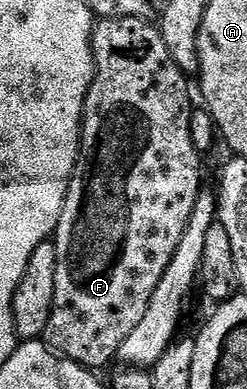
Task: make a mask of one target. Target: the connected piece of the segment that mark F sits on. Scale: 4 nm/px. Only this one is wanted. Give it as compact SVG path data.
M110 18L97 21L92 32L92 55L96 61L96 75L92 78L88 89L88 99L84 101L80 158L76 161L76 170L72 173L72 181L68 184L64 211L54 235L58 252L58 268L54 276L54 309L43 341L61 358L68 358L72 362L77 362L79 366L86 366L96 372L99 371L99 366L106 365L111 358L115 359L119 355L126 336L134 332L134 328L142 321L146 308L150 308L150 298L154 296L154 290L158 288L166 268L170 268L174 252L178 252L178 244L182 241L186 226L190 224L190 214L194 212L194 204L202 189L200 183L202 156L194 148L194 140L190 136L194 103L188 95L189 79L178 68L178 64L174 64L174 56L170 56L170 52L166 49L166 40L162 40L159 29L151 21L142 18Z

